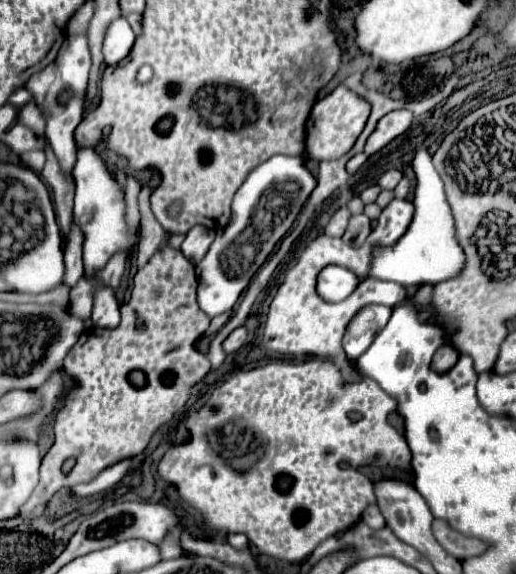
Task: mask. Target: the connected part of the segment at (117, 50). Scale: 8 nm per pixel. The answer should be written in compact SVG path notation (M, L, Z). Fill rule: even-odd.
M118 17L112 21L106 29L104 43L102 43L102 55L106 65L116 65L120 59L124 59L130 53L130 47L134 43L134 33L132 27L124 17Z

